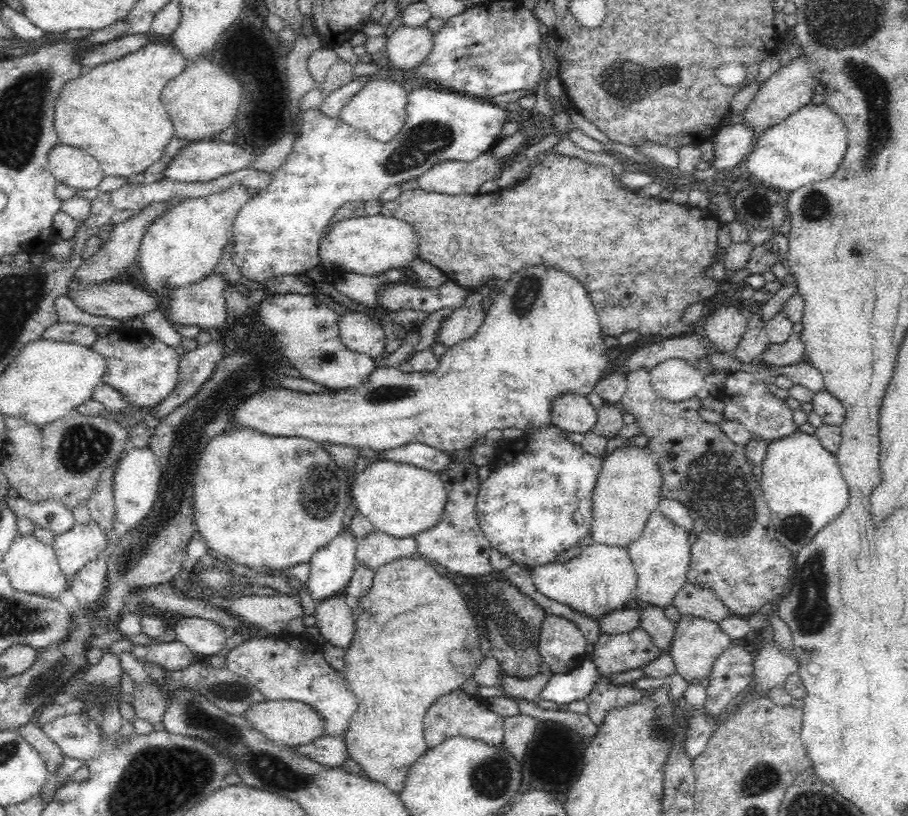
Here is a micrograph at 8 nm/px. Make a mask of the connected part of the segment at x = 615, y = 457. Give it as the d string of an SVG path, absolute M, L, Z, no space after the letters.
M625 446L604 456L602 470L599 472L591 508L593 525L591 535L594 542L608 546L627 546L642 534L647 520L659 508L662 475L654 454L647 447Z

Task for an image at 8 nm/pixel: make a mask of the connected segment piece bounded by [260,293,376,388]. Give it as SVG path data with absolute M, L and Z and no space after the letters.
M276 293L272 298L266 298L260 303L260 322L262 326L272 334L274 344L282 350L284 358L290 360L290 364L300 370L303 378L313 380L316 384L328 386L328 388L350 388L350 386L360 386L362 382L368 380L370 372L376 368L375 359L367 354L352 352L342 344L338 329L339 315L326 303L312 295L281 294Z

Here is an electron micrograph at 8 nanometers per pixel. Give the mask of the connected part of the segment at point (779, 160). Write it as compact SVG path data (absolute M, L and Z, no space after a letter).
M810 102L767 128L751 149L746 166L760 183L766 182L790 193L804 184L814 184L834 176L846 156L847 148L847 130L843 120L825 104Z

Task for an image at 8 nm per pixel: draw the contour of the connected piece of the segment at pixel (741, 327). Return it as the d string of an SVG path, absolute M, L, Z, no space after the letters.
M742 305L716 309L705 321L703 334L719 352L733 351L746 332L746 319L741 314Z

